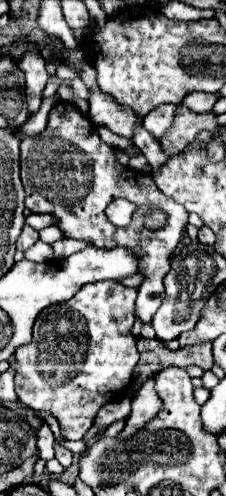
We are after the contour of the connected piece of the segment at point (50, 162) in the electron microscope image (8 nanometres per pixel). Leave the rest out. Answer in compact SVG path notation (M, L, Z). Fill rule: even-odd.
M59 102L51 114L47 128L33 138L21 142L21 180L27 192L25 204L31 212L51 212L59 218L59 228L67 238L85 240L97 248L131 248L139 256L139 272L145 276L139 286L137 296L137 316L143 322L151 322L151 316L163 302L163 276L169 272L169 262L175 246L179 244L183 230L187 226L187 212L181 204L167 198L153 182L151 174L137 172L133 168L119 166L115 160L115 148L105 144L95 126L85 118L75 104ZM89 160L93 168L93 182L89 192ZM125 198L139 208L151 204L169 214L165 228L147 230L143 226L143 214L137 210L127 228L117 228L105 216L105 208L117 200Z

